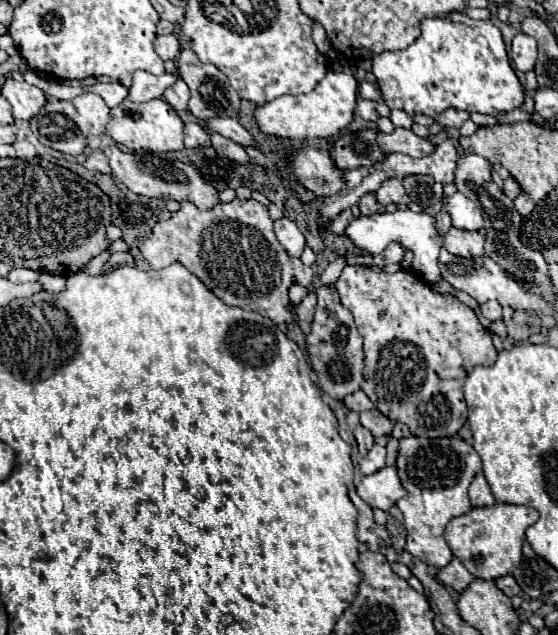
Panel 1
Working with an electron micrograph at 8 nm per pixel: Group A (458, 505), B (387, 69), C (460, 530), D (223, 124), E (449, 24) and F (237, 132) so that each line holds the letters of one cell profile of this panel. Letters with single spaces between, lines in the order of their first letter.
A
B E
C
D F

